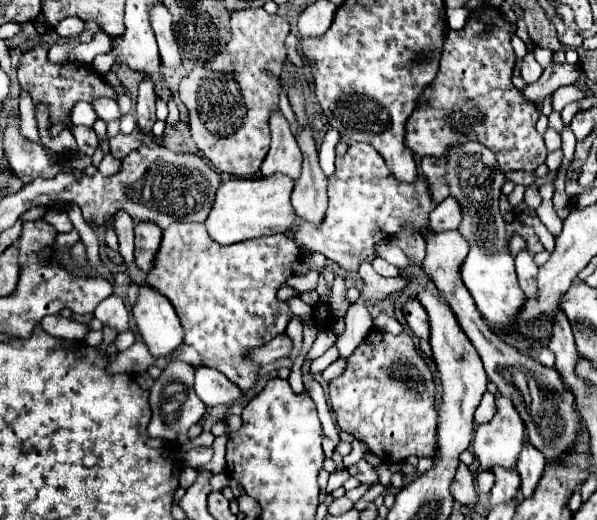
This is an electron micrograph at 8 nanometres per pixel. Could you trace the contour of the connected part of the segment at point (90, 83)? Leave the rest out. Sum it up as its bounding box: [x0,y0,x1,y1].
[17,45,115,123]

